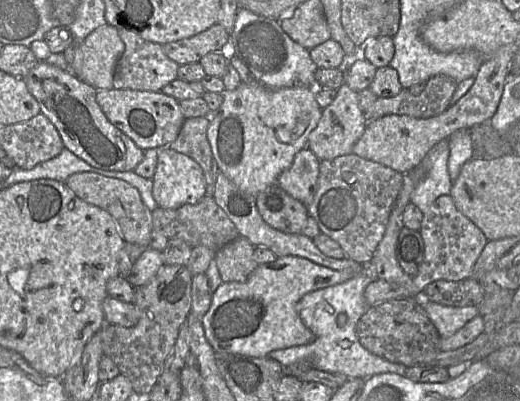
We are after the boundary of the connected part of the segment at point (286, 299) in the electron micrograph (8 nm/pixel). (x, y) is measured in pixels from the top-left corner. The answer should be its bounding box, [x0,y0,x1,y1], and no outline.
[202,256,356,357]

